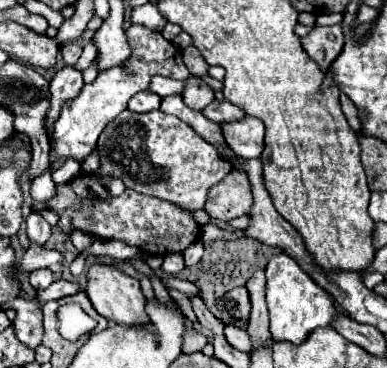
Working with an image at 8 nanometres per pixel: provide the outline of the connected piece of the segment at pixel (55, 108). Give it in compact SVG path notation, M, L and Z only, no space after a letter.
M64 65L62 69L56 71L54 79L50 81L50 93L52 93L52 107L48 111L48 119L46 119L46 129L58 119L60 109L64 105L66 99L72 99L80 93L84 85L82 79L82 71L76 69L74 65Z

